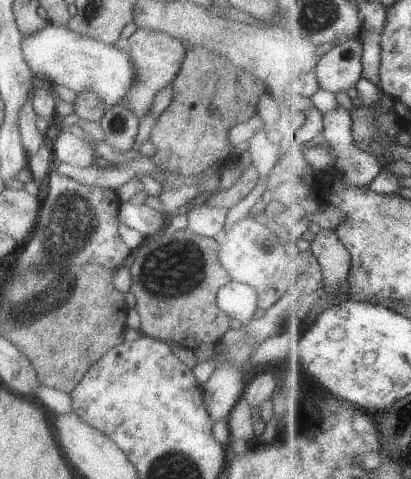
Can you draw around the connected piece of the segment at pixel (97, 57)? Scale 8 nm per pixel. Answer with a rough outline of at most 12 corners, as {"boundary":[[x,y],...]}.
{"boundary":[[47,21],[22,56],[48,85],[114,106],[134,80],[126,52]]}

